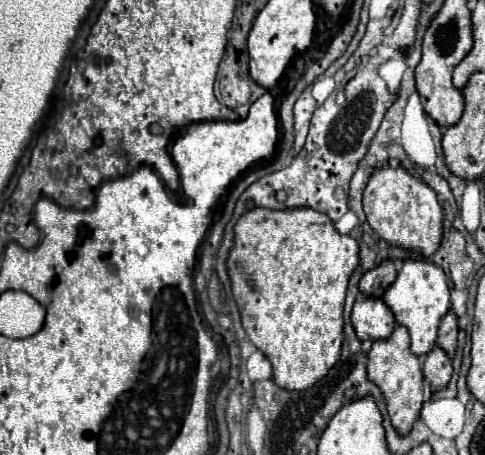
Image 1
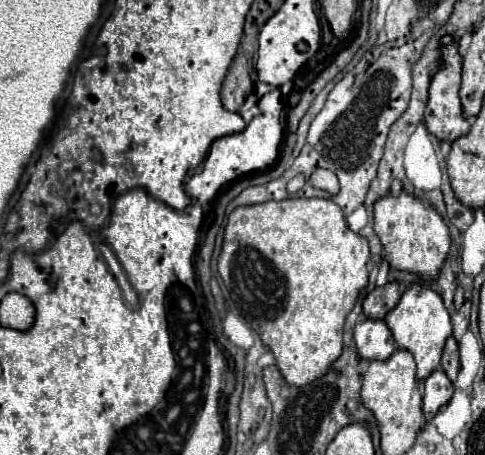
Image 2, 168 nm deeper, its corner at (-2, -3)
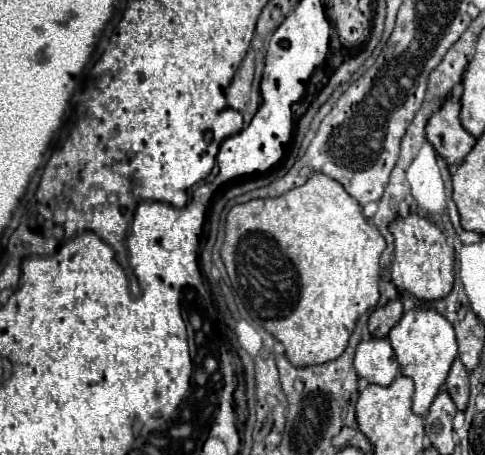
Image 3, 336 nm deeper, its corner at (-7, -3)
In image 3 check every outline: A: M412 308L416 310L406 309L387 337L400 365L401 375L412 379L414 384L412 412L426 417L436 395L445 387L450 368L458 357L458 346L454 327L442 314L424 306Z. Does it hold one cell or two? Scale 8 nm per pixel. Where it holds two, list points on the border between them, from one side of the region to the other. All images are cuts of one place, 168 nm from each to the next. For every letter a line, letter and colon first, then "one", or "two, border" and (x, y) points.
A: one

